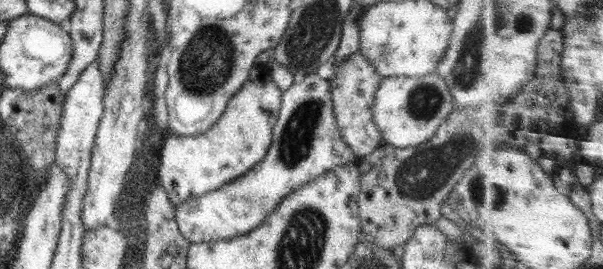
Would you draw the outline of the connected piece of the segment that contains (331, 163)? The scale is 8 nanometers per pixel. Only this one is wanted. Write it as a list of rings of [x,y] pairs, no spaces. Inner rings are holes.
[[[314,69],[305,74],[302,82],[292,83],[283,91],[272,144],[266,156],[233,183],[176,206],[175,219],[186,240],[202,243],[245,235],[253,231],[285,196],[341,164],[356,161],[355,154],[340,134],[331,89],[329,79],[322,79]]]

